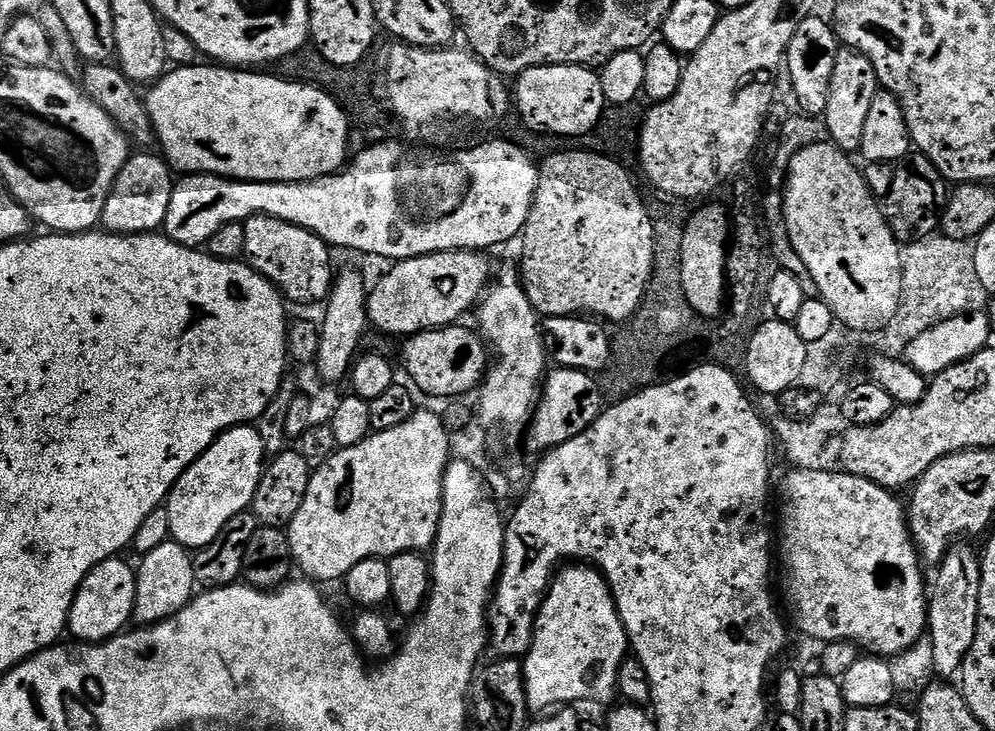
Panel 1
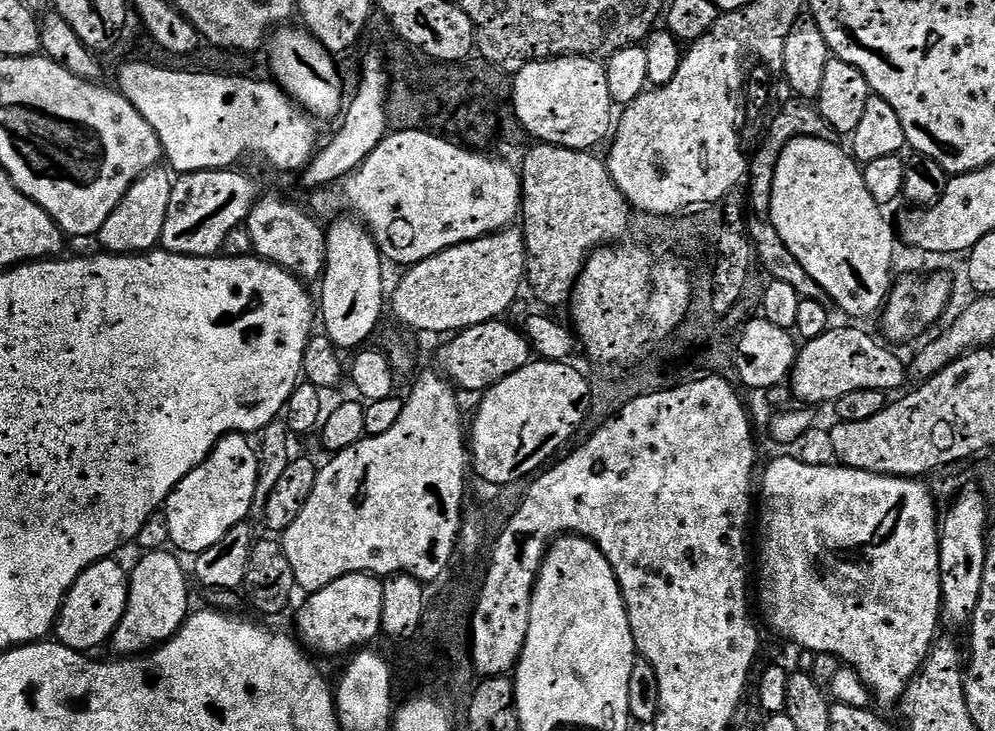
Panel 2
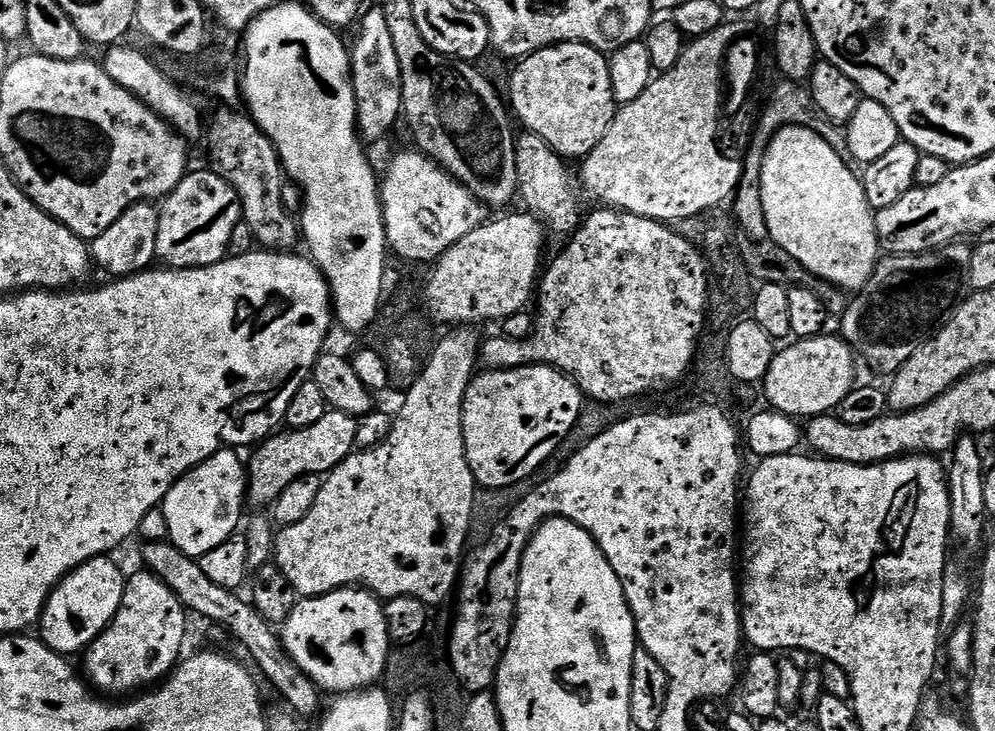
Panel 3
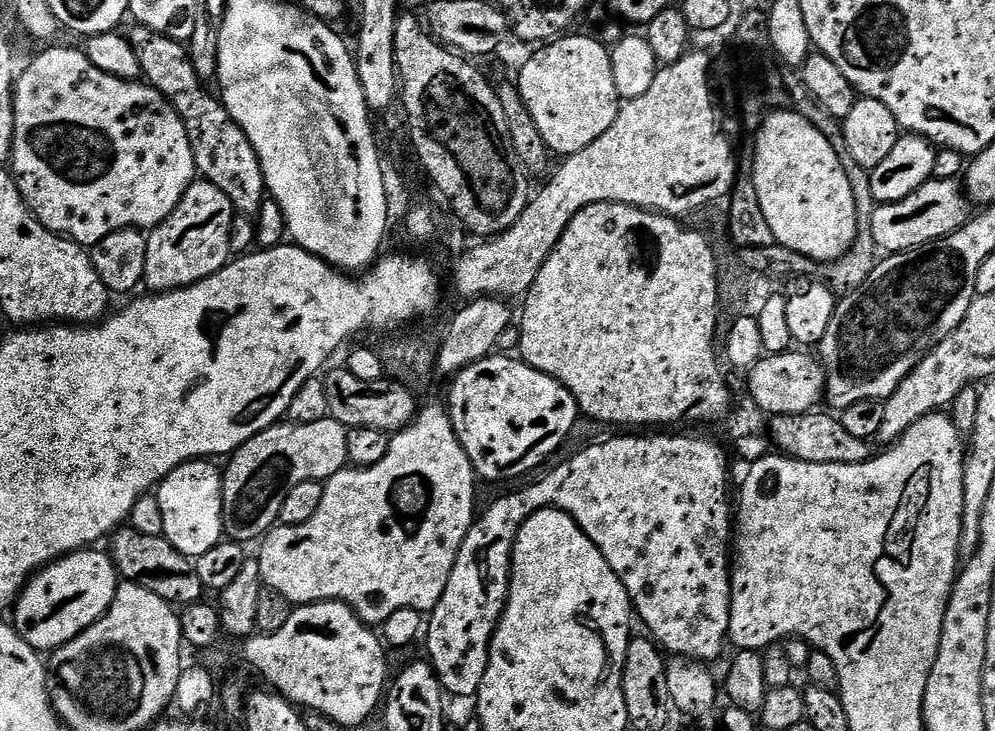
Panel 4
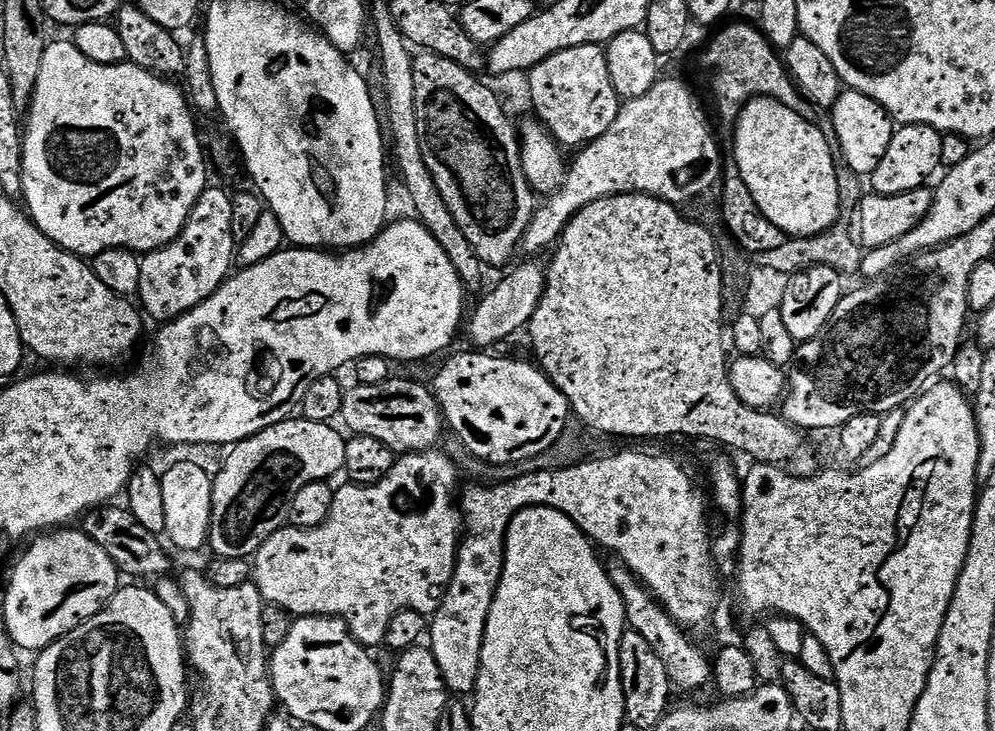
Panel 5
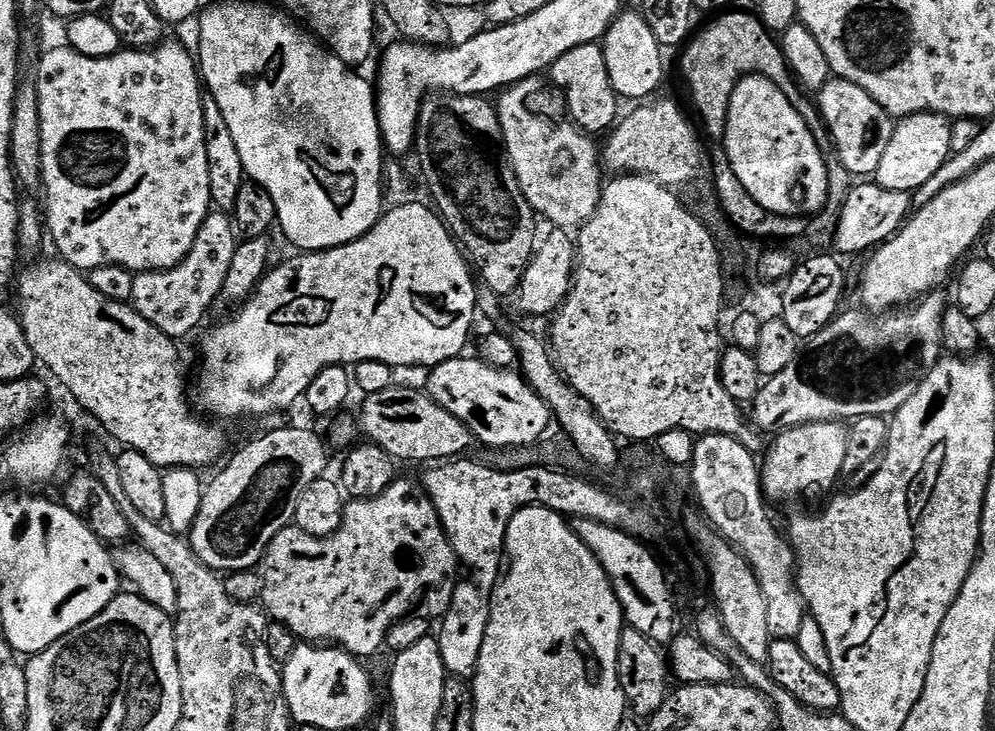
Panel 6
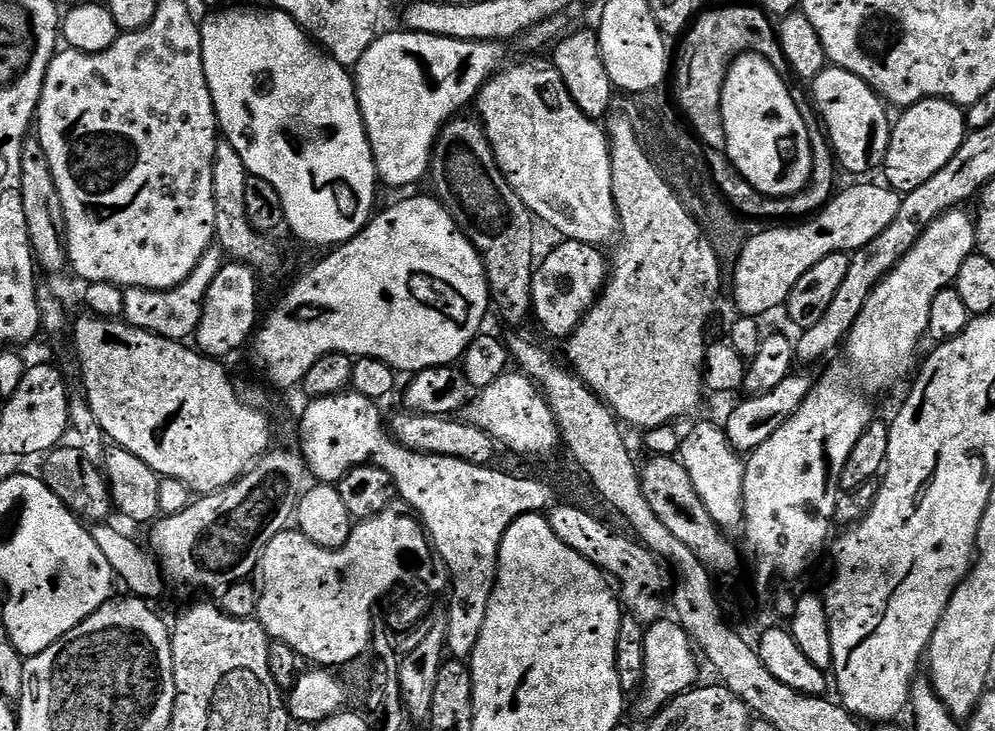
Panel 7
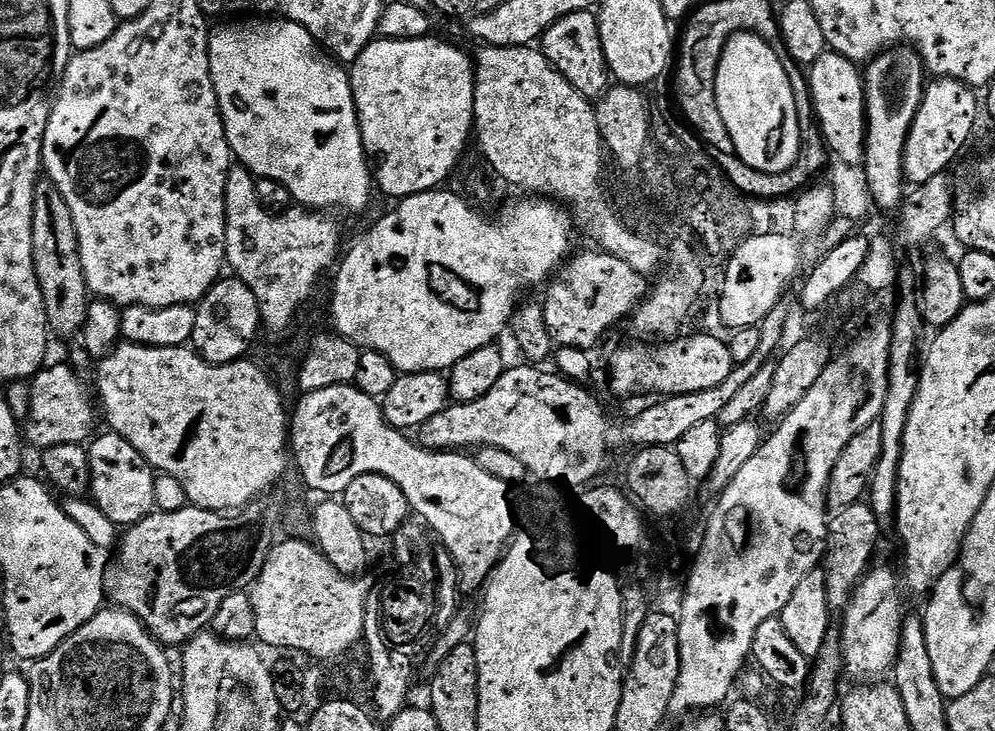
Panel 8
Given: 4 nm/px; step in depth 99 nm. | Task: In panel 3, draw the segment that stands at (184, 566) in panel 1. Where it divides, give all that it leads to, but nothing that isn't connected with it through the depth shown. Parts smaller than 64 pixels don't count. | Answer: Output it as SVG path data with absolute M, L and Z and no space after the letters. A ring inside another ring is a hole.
M139 571L127 577L118 614L114 614L107 630L82 656L82 672L87 683L97 693L113 692L116 698L159 684L181 659L180 647L188 632L190 616L174 590L170 590L170 586L166 586L166 582L153 572Z

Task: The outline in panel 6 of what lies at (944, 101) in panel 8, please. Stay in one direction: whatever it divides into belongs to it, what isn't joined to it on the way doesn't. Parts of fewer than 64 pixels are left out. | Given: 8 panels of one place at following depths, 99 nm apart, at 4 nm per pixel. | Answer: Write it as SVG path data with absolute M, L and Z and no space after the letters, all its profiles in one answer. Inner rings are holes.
M919 112L913 116L903 117L893 127L890 146L886 146L886 154L882 154L882 162L878 162L878 170L874 177L875 183L882 185L886 190L898 190L914 194L953 155L950 146L950 134L952 133L952 120L947 116L939 116L933 112Z

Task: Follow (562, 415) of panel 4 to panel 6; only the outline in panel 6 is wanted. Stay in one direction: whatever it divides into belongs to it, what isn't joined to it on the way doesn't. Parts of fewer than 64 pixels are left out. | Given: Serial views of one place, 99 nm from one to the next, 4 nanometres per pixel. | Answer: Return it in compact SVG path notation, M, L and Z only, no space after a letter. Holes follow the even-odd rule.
M461 354L454 360L436 365L427 373L426 391L432 400L438 402L438 406L450 410L454 418L461 420L470 429L473 441L486 447L526 447L544 440L548 432L548 423L553 423L553 413L547 402L539 397L521 373L507 368L495 368L480 358L467 360L466 357L467 355Z

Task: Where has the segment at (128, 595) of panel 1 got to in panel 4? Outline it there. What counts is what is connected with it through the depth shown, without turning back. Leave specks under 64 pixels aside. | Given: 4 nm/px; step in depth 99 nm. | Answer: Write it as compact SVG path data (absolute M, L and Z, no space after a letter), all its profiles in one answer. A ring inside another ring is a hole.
M104 550L69 552L45 564L16 598L14 627L21 638L41 654L51 654L66 642L78 638L82 630L94 626L108 613L118 587L118 573Z

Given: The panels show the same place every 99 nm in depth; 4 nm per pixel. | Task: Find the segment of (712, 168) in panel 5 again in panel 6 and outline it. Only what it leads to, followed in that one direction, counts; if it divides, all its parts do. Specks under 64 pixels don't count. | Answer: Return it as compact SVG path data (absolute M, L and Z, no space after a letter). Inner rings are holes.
M672 100L648 103L652 102L633 107L636 109L611 129L607 137L608 145L603 145L602 148L603 167L607 171L609 168L612 174L648 176L665 186L683 186L697 179L700 144L696 141L696 132L692 129L691 122Z

